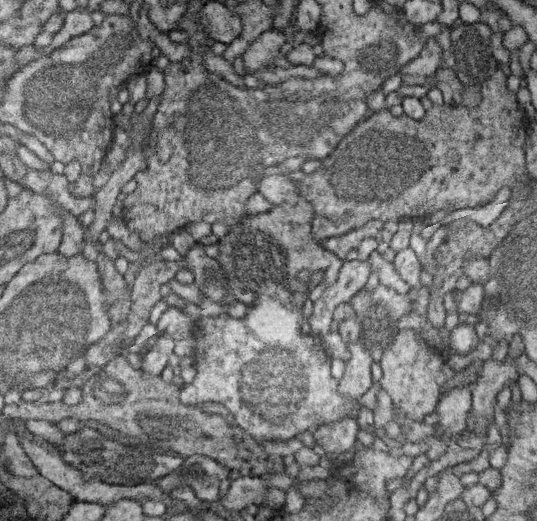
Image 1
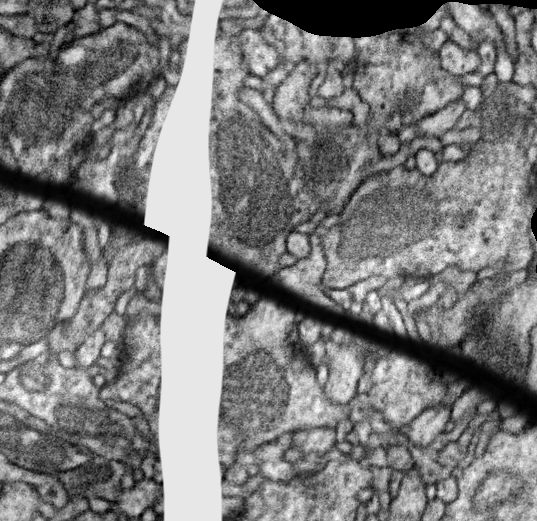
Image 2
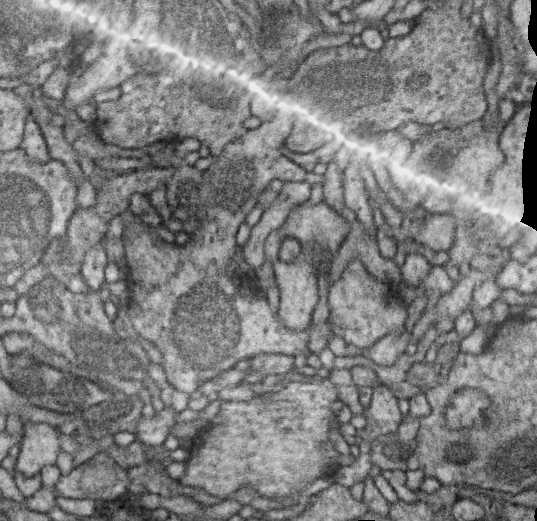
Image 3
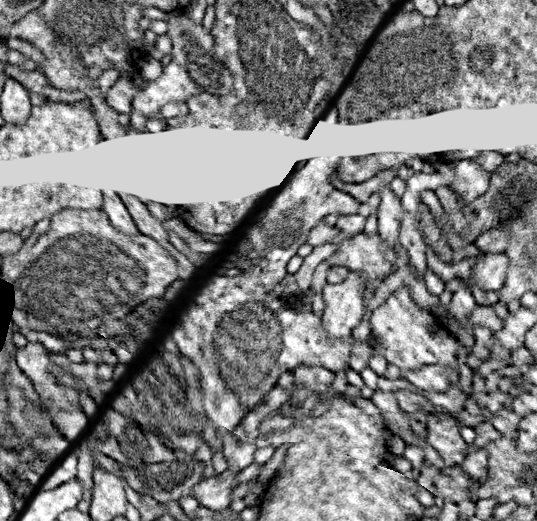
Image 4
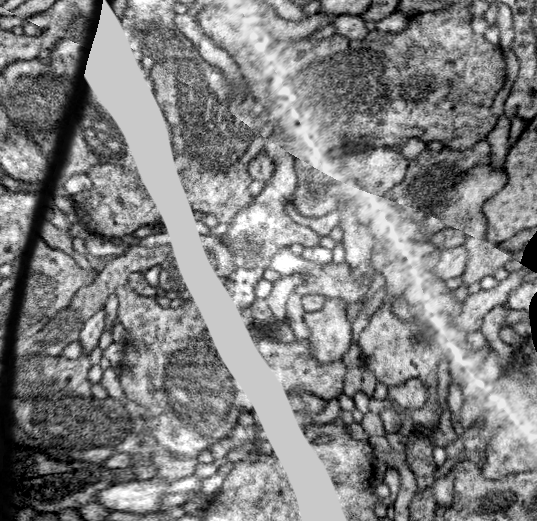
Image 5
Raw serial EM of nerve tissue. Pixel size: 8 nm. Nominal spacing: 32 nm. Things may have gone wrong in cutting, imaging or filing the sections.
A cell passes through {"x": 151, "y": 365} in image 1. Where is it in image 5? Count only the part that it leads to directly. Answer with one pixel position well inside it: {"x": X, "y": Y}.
{"x": 91, "y": 334}

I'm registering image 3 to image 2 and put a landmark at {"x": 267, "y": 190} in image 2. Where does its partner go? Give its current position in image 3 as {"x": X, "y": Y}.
{"x": 210, "y": 47}

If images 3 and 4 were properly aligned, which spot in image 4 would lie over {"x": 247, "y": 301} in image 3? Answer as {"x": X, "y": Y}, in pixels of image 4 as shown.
{"x": 292, "y": 313}

